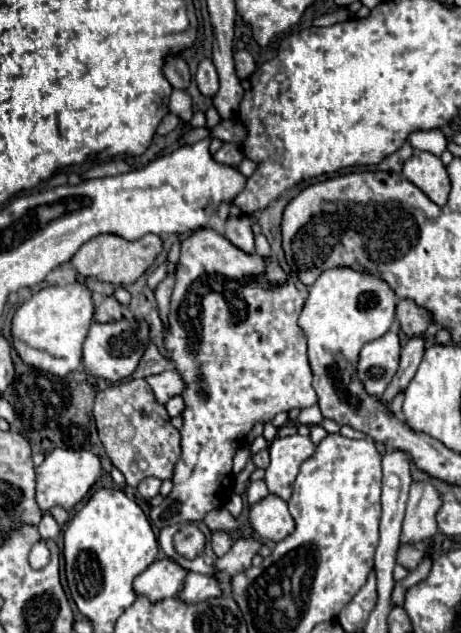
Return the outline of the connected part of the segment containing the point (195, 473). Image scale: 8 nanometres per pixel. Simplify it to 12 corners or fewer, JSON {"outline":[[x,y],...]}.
{"outline":[[181,241],[163,343],[181,455],[151,521],[229,499],[255,423],[317,403],[271,257]]}

